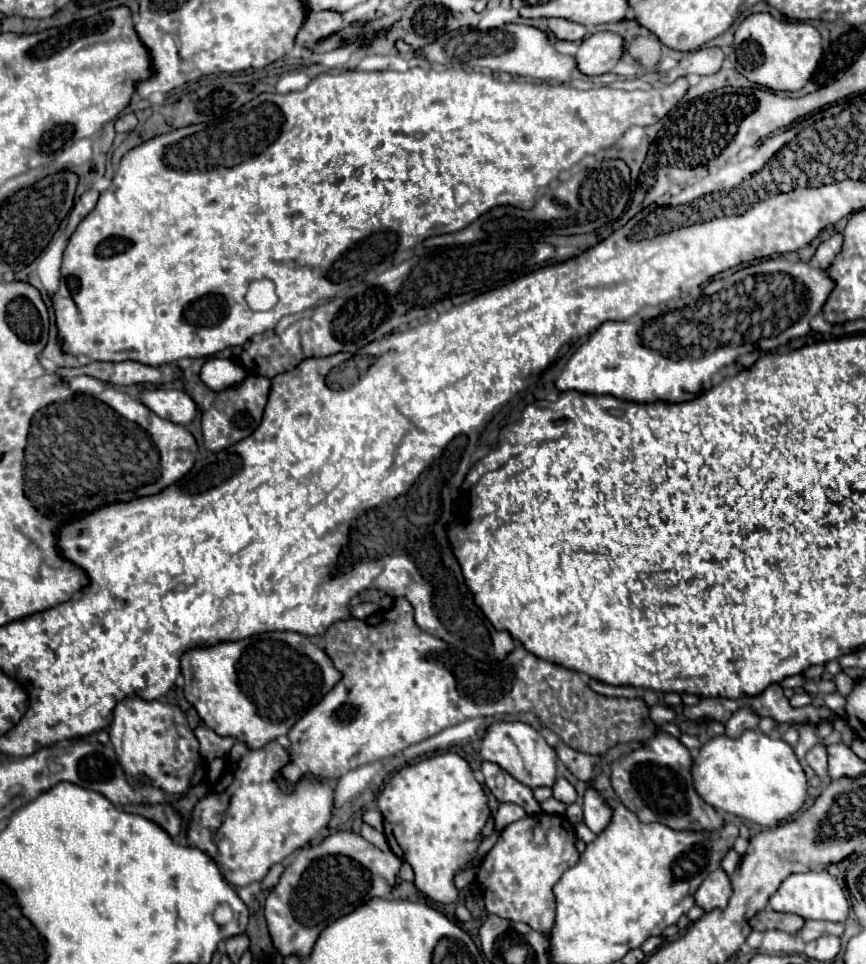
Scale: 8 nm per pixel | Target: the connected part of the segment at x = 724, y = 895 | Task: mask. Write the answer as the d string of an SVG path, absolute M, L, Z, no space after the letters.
M719 868L703 880L699 890L695 892L695 902L705 910L711 912L713 908L725 908L731 898L731 882L729 876Z

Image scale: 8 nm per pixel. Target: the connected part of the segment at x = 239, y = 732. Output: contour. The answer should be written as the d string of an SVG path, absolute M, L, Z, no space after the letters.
M265 632L235 642L191 648L181 656L181 674L185 678L185 700L193 704L205 726L219 736L241 740L249 748L261 748L263 744L287 734L291 726L341 680L329 656L311 644L307 636L297 632Z

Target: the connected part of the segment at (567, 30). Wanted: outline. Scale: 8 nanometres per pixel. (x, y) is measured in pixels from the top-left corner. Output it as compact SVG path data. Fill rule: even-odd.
M547 18L547 24L559 40L581 40L585 36L585 26L565 18Z

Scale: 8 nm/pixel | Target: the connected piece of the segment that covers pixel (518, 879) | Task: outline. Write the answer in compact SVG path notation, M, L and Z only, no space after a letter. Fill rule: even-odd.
M535 814L509 824L499 834L477 872L477 886L487 912L507 920L525 922L549 938L555 924L555 896L551 896L551 890L563 872L575 866L577 860L575 830L565 816Z

